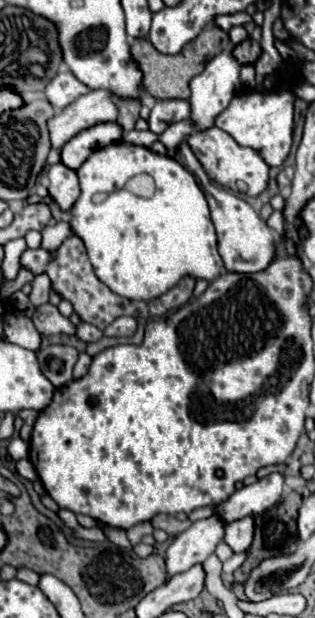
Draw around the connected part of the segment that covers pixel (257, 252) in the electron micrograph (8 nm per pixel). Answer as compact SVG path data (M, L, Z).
M182 141L176 147L174 159L194 175L198 187L206 195L206 201L212 211L212 221L214 221L214 227L218 233L218 251L224 261L224 267L228 271L236 271L236 273L254 273L254 271L266 269L274 257L274 245L276 245L274 231L270 231L270 227L260 219L260 215L244 199L240 199L238 195L234 195L222 187L212 187L212 181L208 179L200 161L188 147L188 141Z

